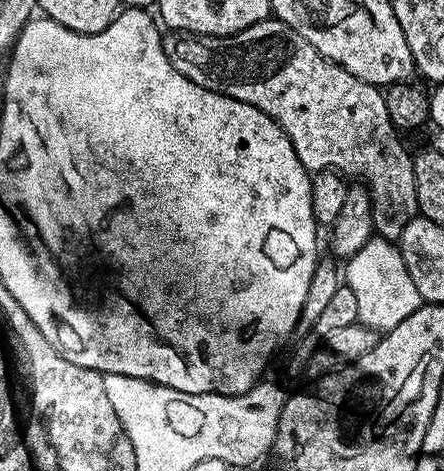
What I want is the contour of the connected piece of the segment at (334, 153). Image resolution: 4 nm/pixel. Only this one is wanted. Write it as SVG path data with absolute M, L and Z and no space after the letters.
M270 16L226 38L169 32L164 35L164 40L167 60L171 60L176 70L187 76L187 80L208 90L219 90L235 100L243 100L243 104L251 104L267 112L267 116L271 116L271 120L275 120L275 124L287 132L295 148L295 156L299 156L305 170L338 170L340 174L368 186L373 205L373 229L380 237L400 239L403 228L418 217L413 154L405 151L401 143L402 135L393 125L391 116L387 116L384 93L323 57L319 51L311 48L311 44L307 44L307 40L303 40L303 36L299 36L299 32L295 32L295 28Z

